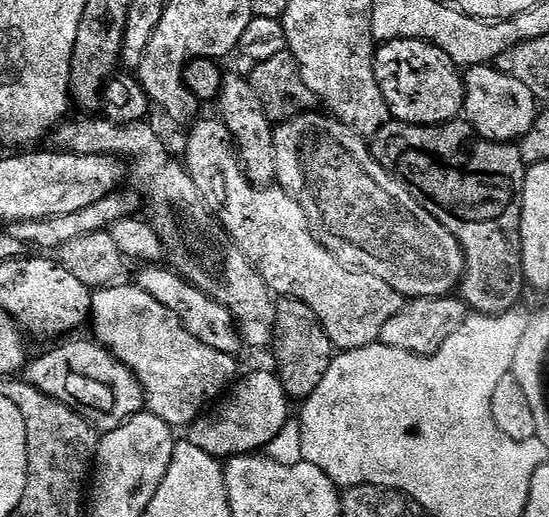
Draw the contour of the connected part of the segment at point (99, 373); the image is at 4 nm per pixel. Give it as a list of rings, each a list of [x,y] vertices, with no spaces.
[[[92,339],[72,340],[58,343],[53,346],[58,348],[42,356],[34,355],[23,369],[23,380],[47,398],[53,398],[55,402],[75,410],[98,433],[115,430],[130,416],[142,411],[145,393],[141,390],[141,383],[106,348]]]

